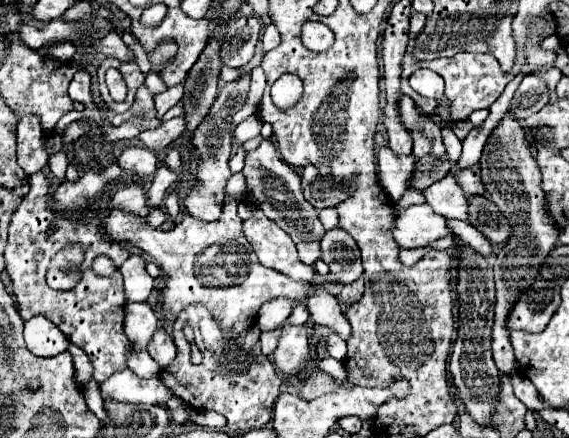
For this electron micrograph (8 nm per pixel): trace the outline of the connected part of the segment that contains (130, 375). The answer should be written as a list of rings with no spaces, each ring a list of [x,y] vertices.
[[[131,369],[117,371],[117,375],[105,381],[105,385],[101,385],[101,395],[125,403],[153,405],[165,405],[173,397],[159,377],[139,379]]]

